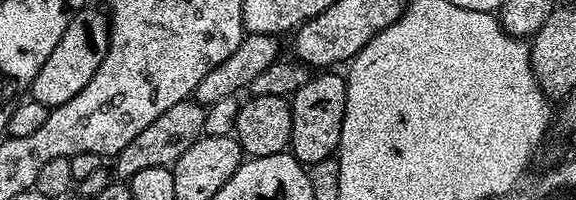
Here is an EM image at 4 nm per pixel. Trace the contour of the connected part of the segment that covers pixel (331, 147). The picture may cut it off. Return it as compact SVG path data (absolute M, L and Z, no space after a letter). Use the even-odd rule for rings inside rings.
M318 71L296 91L290 101L292 111L292 135L289 152L303 167L309 167L321 160L333 158L338 152L340 131L344 123L346 106L346 78L338 71Z

